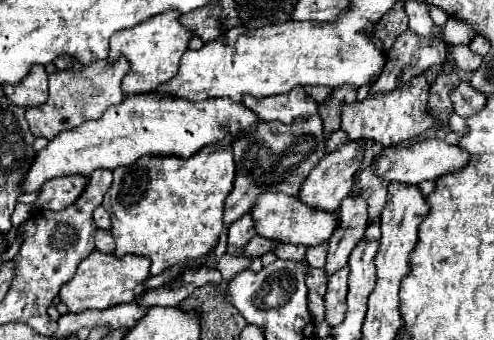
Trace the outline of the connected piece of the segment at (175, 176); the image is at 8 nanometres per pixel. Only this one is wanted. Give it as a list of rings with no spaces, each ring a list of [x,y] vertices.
[[[228,135],[224,140],[206,146],[194,154],[194,158],[140,158],[132,166],[120,166],[114,170],[114,182],[104,196],[102,206],[110,212],[112,228],[110,234],[116,242],[114,256],[124,256],[126,252],[146,256],[152,262],[150,274],[162,274],[174,264],[186,264],[194,258],[206,256],[214,250],[218,236],[222,232],[222,202],[230,192],[234,182],[234,160],[232,160],[233,138]]]

